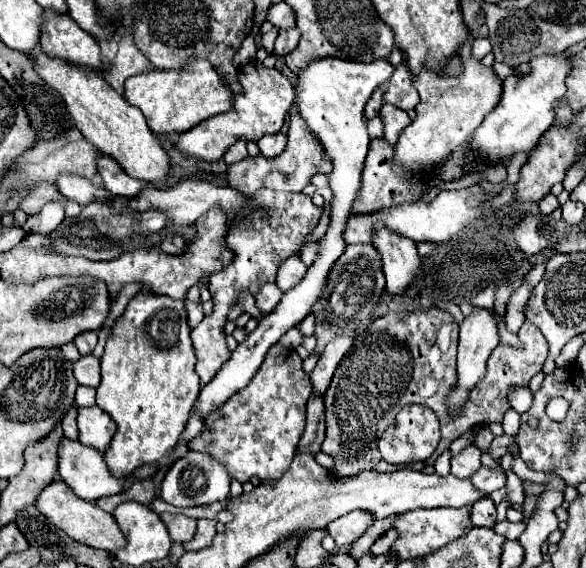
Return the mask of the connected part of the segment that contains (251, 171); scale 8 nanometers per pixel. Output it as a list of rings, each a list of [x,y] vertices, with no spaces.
[[[294,105],[290,109],[290,129],[288,129],[286,149],[274,159],[246,157],[244,161],[228,167],[228,183],[246,195],[252,195],[256,189],[262,189],[262,187],[274,189],[274,191],[302,191],[312,181],[312,177],[318,173],[330,173],[330,163],[324,157],[322,145],[306,129],[304,119],[300,117],[298,107]]]

